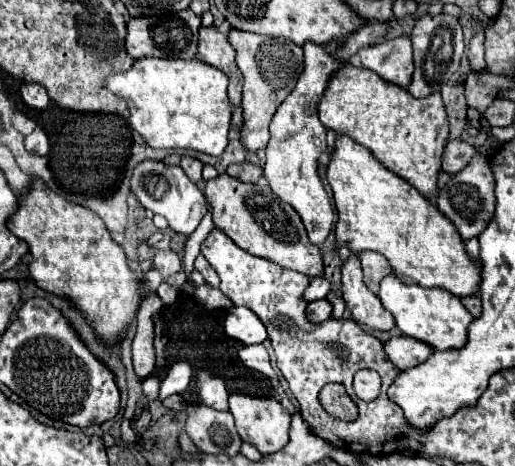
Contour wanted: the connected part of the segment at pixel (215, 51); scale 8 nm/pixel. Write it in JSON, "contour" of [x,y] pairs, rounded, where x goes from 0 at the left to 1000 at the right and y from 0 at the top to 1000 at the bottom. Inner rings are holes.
{"contour":[[[417,58],[386,62],[386,105],[383,127],[421,144],[445,165],[445,221],[449,230],[468,225],[468,157],[456,139],[456,105],[445,97],[441,75],[425,71]]]}

